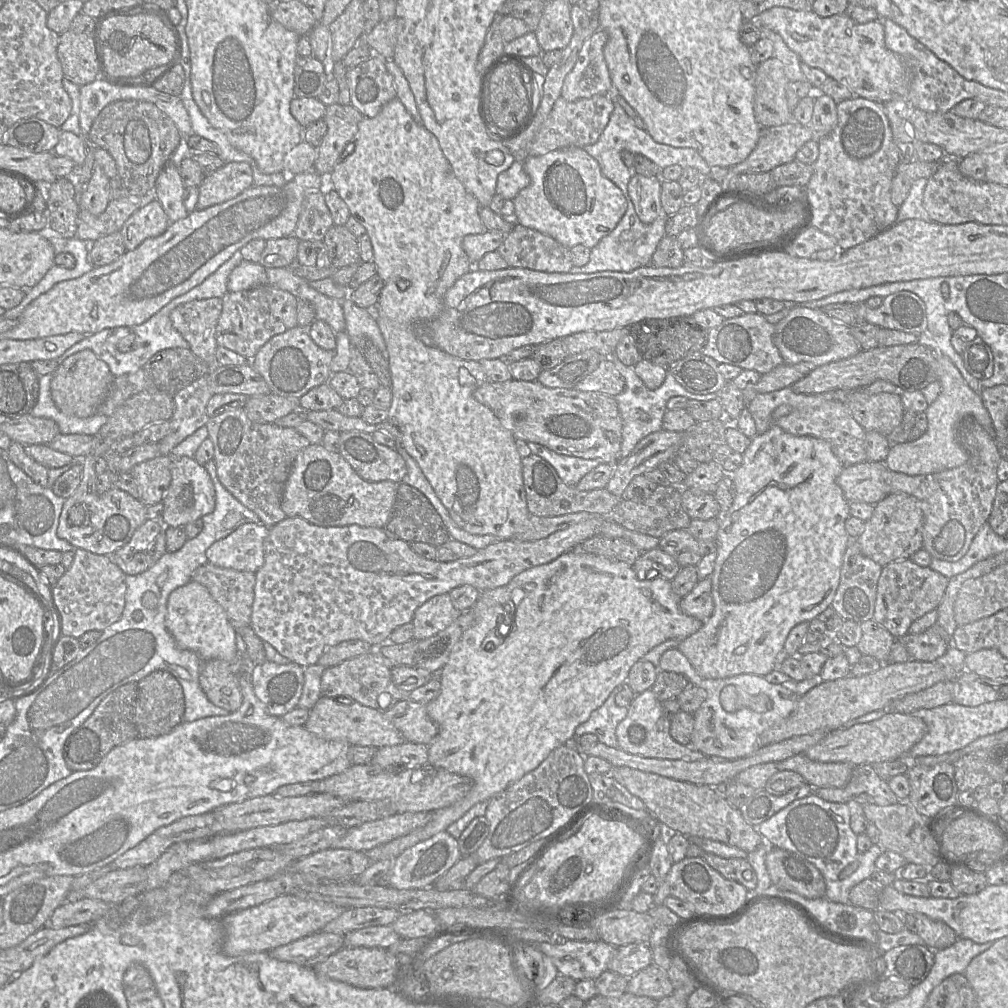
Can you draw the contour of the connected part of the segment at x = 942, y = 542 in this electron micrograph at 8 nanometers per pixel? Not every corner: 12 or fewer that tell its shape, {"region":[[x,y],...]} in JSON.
{"region":[[972,416],[956,437],[965,464],[890,470],[887,494],[914,497],[923,548],[956,562],[987,522],[1002,459]]}

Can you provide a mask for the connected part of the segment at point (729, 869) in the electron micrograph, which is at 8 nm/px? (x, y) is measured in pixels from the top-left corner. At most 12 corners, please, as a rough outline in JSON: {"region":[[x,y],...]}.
{"region":[[700,857],[726,879],[756,888],[757,875],[746,859]]}

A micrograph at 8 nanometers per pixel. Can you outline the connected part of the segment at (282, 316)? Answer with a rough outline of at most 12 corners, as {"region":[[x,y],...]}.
{"region":[[261,285],[227,292],[217,346],[251,361],[298,326],[298,298]]}

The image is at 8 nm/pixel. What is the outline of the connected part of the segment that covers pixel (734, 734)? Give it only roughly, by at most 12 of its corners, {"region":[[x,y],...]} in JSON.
{"region":[[678,648],[660,658],[706,691],[691,745],[738,759],[800,698],[763,676],[704,678]]}

